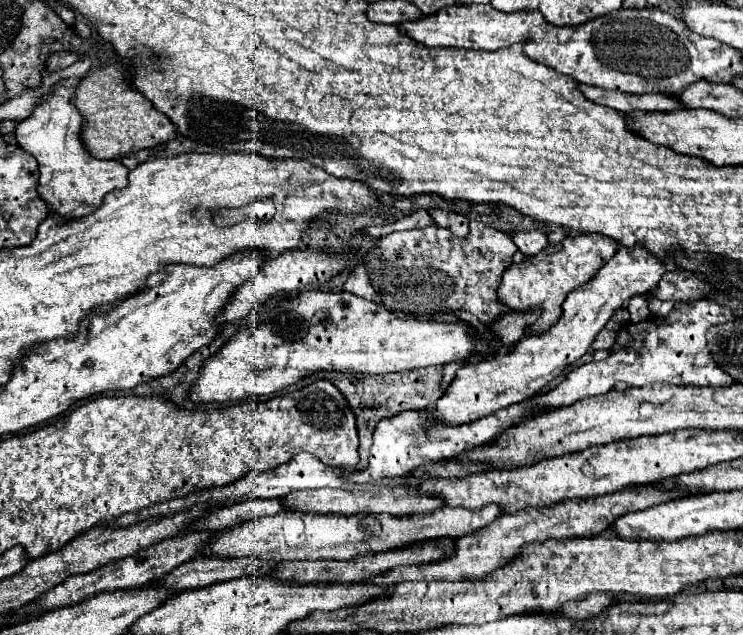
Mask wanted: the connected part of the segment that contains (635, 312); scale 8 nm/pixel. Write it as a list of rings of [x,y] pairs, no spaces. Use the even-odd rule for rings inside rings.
[[[636,295],[629,301],[627,307],[630,313],[630,322],[638,323],[642,320],[649,318],[650,311],[648,309],[648,303],[642,295]]]

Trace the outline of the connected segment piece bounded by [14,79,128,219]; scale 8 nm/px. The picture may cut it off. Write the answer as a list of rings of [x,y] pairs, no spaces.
[[[64,79],[48,101],[38,105],[28,119],[18,123],[14,131],[18,145],[38,161],[40,199],[44,199],[50,213],[58,213],[64,219],[80,219],[94,213],[102,205],[106,193],[122,189],[128,183],[128,167],[124,167],[119,160],[94,159],[82,145],[80,127],[84,119],[70,103],[76,85],[76,79]]]

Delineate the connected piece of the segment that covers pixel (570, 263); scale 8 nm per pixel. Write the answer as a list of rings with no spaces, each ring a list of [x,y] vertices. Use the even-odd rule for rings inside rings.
[[[582,233],[582,235],[566,235],[562,243],[554,245],[550,243],[544,247],[538,255],[526,257],[522,263],[512,263],[504,275],[502,283],[498,287],[498,297],[504,301],[510,309],[522,311],[540,305],[542,313],[538,323],[530,327],[530,333],[542,333],[548,331],[562,315],[562,303],[568,297],[570,291],[580,287],[582,283],[588,283],[598,269],[614,257],[616,253],[616,241],[608,239],[606,235],[596,235],[596,233]]]

